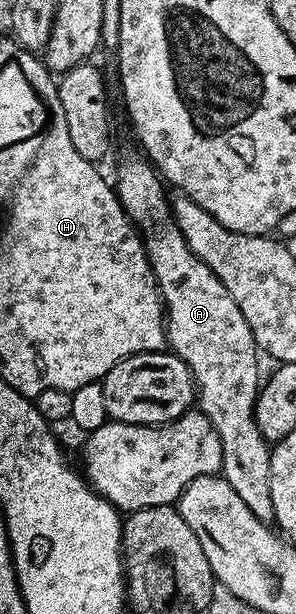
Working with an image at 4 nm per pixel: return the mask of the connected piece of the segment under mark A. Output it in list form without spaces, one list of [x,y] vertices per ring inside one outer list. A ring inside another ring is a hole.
[[[136,155],[137,156],[125,156],[118,162],[115,191],[118,200],[121,201],[121,205],[125,208],[126,214],[129,215],[129,219],[133,221],[134,225],[139,226],[140,231],[143,233],[145,253],[149,259],[149,267],[153,270],[153,277],[157,279],[157,291],[163,305],[163,319],[165,322],[165,335],[167,337],[168,347],[171,349],[173,355],[178,356],[189,368],[189,373],[193,376],[195,381],[196,407],[208,418],[211,422],[211,426],[215,426],[215,430],[219,434],[219,442],[223,446],[223,462],[221,463],[220,475],[229,483],[231,490],[235,490],[235,494],[239,494],[239,498],[243,498],[244,504],[247,505],[247,508],[251,510],[260,521],[268,524],[272,523],[276,519],[276,516],[274,514],[274,502],[271,500],[271,444],[259,430],[255,417],[255,407],[259,391],[259,379],[257,380],[257,356],[259,357],[259,349],[257,343],[253,341],[251,326],[247,326],[247,318],[243,318],[243,310],[239,310],[239,306],[235,306],[235,298],[231,298],[231,294],[227,294],[227,286],[223,286],[223,282],[219,282],[219,278],[215,278],[215,274],[212,270],[193,253],[191,246],[185,241],[179,226],[176,221],[173,220],[171,200],[168,195],[165,197],[167,188],[157,169],[153,167],[152,163],[150,163],[144,155]]]

